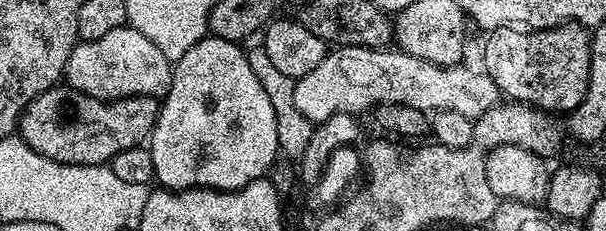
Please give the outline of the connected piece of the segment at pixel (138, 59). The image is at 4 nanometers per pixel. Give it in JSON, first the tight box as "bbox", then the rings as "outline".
{"bbox":[64,27,172,101],"outline":[[[123,27],[116,31],[108,31],[108,35],[104,35],[104,39],[79,40],[68,59],[64,77],[70,88],[87,93],[89,97],[96,97],[100,101],[121,101],[123,97],[139,95],[158,97],[165,94],[166,90],[170,88],[171,72],[172,62],[164,55],[160,55],[160,47],[156,47],[156,43],[144,39],[144,35],[140,35],[140,31]]]}

